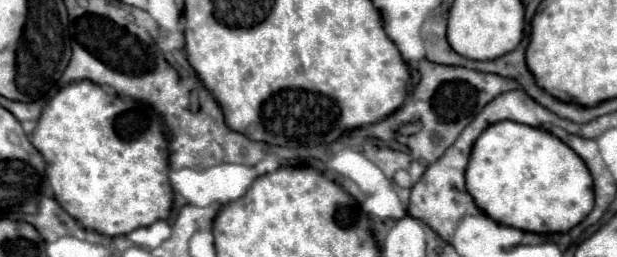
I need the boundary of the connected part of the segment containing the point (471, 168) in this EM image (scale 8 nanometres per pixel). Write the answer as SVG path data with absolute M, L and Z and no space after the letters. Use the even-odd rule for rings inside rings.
M497 122L477 138L465 178L479 210L503 226L527 232L569 232L593 206L591 174L579 156L553 134L519 122Z

